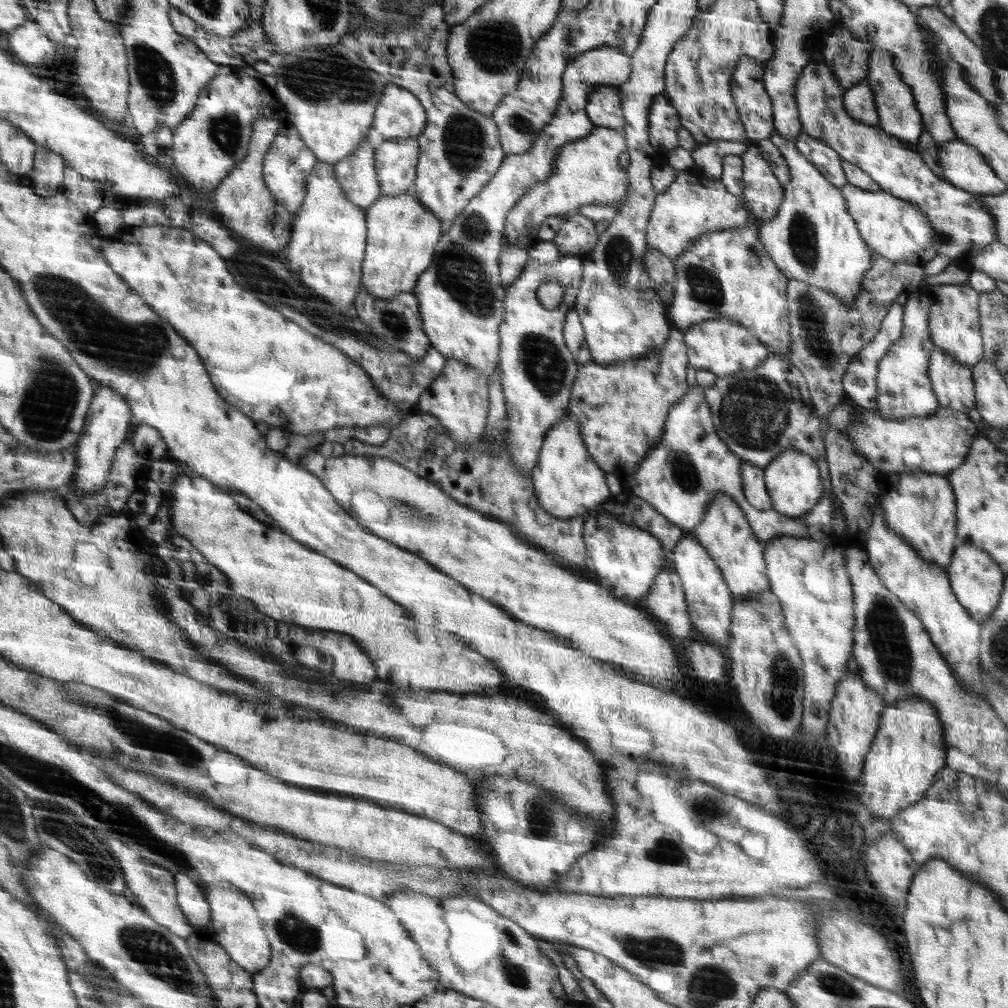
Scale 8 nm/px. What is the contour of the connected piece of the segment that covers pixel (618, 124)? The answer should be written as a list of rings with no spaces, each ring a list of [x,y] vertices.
[[[599,86],[593,90],[588,97],[587,114],[595,126],[624,130],[623,103],[615,87]]]

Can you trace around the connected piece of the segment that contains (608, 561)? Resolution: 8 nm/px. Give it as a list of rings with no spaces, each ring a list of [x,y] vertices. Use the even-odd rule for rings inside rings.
[[[598,507],[594,508],[592,515],[586,514],[584,517],[583,540],[586,543],[590,568],[605,584],[624,593],[624,596],[633,598],[634,601],[644,602],[660,571],[664,571],[664,568],[674,568],[664,557],[664,547],[655,535],[642,527],[628,525],[616,518],[614,513]]]

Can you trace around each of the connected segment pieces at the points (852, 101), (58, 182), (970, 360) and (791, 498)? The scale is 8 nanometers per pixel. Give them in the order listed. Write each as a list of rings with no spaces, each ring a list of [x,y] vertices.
[[[867,77],[846,90],[844,94],[844,109],[856,121],[875,126],[878,124],[874,93],[872,93],[871,84],[869,84]]]
[[[39,147],[35,161],[36,166],[30,176],[36,193],[40,193],[42,197],[50,197],[64,190],[66,170],[70,166],[66,157],[52,149]]]
[[[968,284],[934,285],[925,289],[936,298],[936,306],[932,306],[932,334],[936,338],[936,346],[956,358],[956,361],[976,366],[983,357],[982,324],[979,322],[980,313],[978,296],[980,292]]]
[[[794,449],[784,450],[763,470],[765,486],[772,501],[772,509],[778,513],[788,515],[788,517],[802,517],[802,515],[808,514],[810,509],[814,509],[820,499],[825,496],[817,462],[805,452]]]

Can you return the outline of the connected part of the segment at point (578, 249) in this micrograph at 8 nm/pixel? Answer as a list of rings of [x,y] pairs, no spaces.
[[[572,214],[556,232],[553,241],[561,256],[587,254],[598,242],[595,222],[584,215]]]

